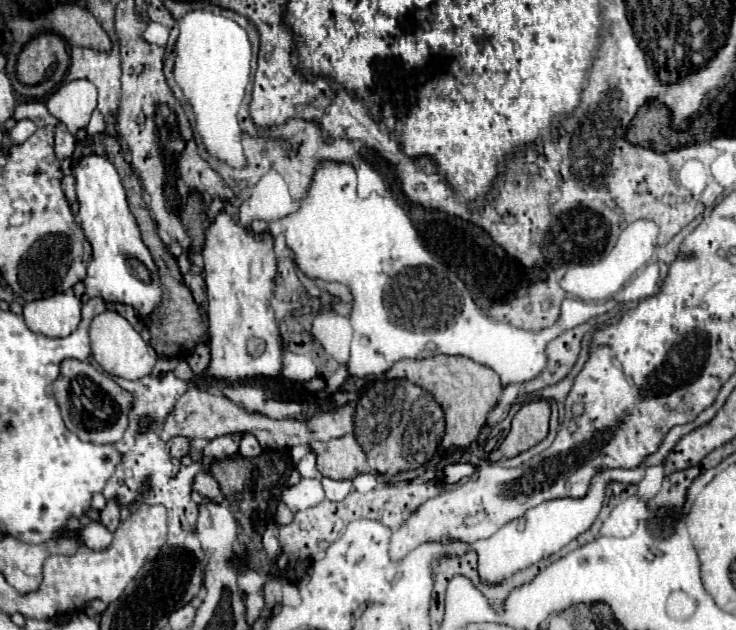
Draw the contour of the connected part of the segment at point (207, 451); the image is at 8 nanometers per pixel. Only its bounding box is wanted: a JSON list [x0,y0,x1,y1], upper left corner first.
[204,434,242,470]

